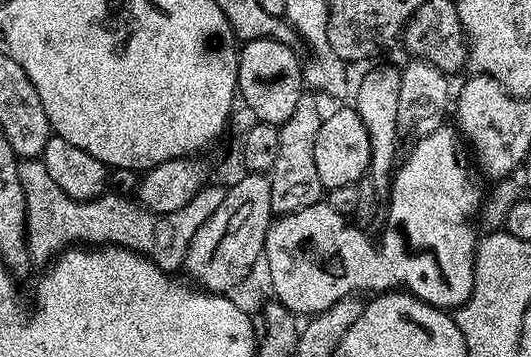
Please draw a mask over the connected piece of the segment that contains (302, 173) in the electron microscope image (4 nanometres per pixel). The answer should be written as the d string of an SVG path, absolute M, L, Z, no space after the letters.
M303 93L300 101L296 101L296 109L292 117L278 127L280 146L276 156L276 165L268 172L271 185L271 209L275 216L296 213L300 209L308 209L308 205L323 202L324 188L320 181L320 173L316 170L316 133L320 133L320 125L324 111L310 93Z

